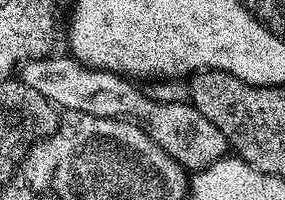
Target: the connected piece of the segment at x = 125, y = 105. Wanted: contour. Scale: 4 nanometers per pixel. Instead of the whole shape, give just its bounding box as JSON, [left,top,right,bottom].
[18,54,229,170]

